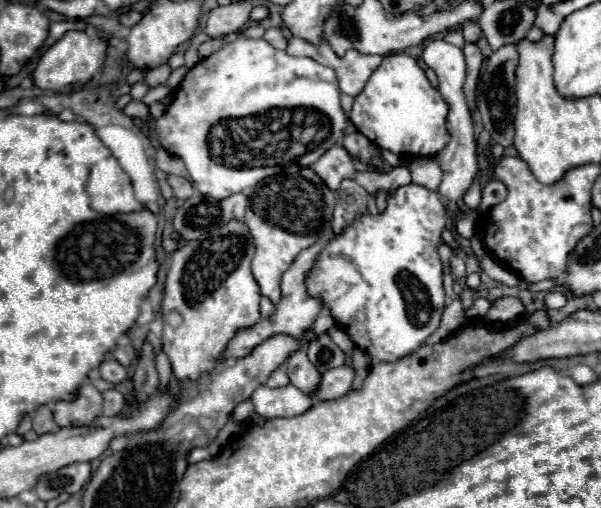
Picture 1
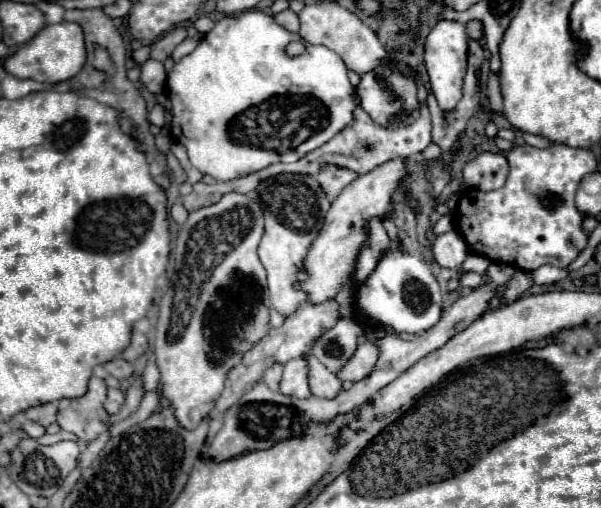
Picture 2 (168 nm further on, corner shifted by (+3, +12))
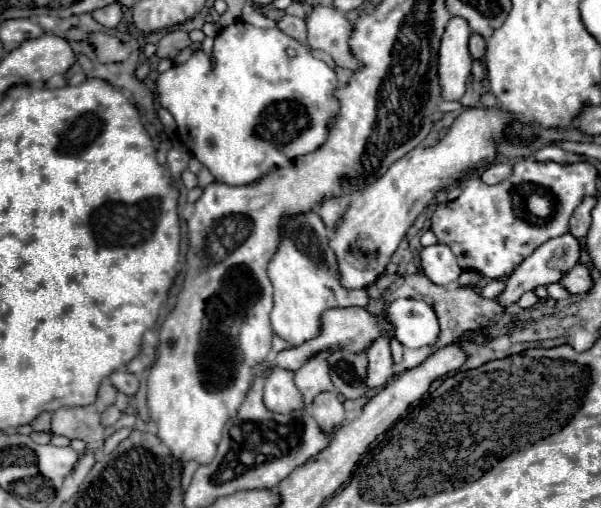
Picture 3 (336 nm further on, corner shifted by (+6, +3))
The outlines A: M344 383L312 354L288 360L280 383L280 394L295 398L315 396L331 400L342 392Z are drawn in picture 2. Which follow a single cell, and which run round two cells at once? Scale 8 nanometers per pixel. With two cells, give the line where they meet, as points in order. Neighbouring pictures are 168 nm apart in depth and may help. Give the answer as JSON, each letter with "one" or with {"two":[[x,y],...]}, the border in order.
{"A":{"two":[[304,356],[307,363],[308,388],[312,395]]}}

